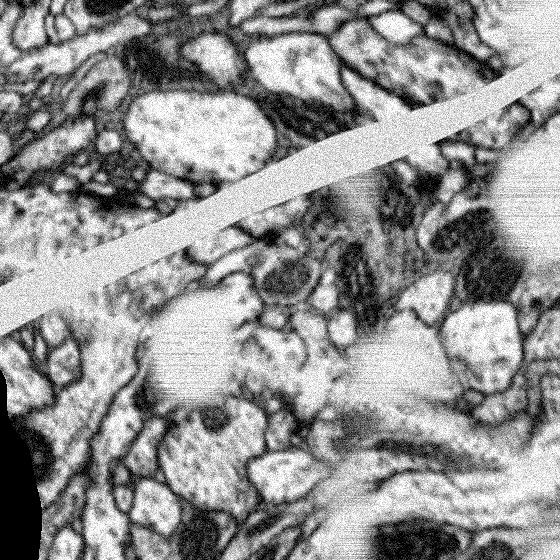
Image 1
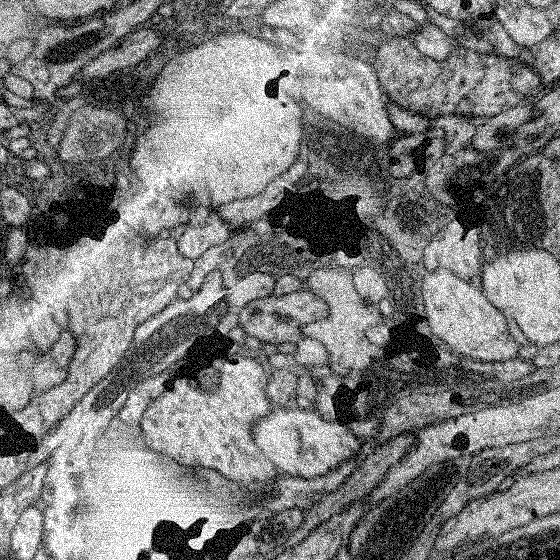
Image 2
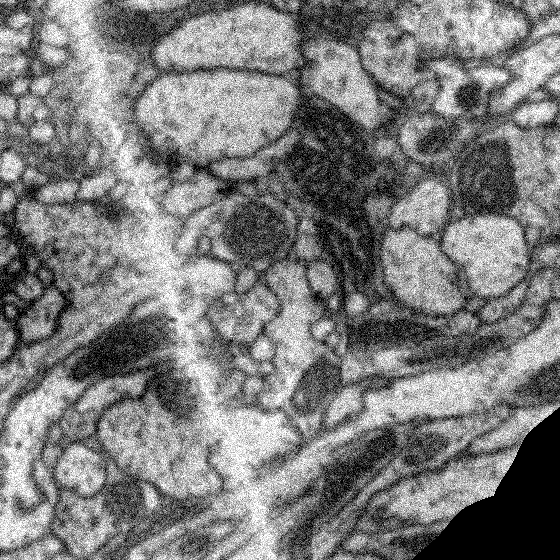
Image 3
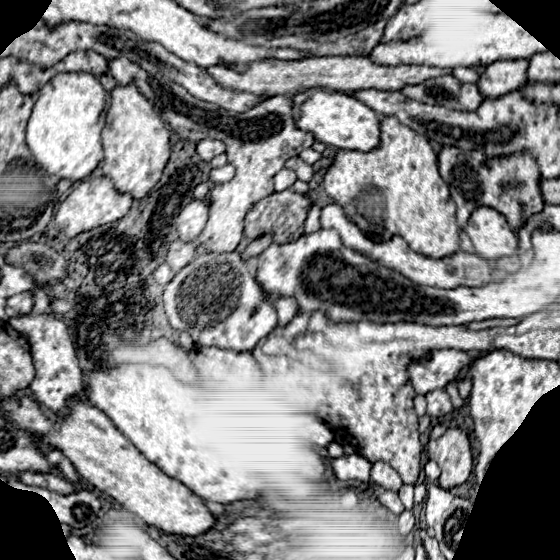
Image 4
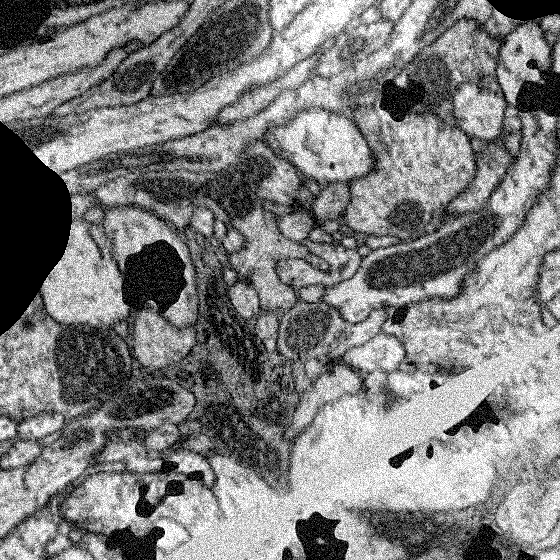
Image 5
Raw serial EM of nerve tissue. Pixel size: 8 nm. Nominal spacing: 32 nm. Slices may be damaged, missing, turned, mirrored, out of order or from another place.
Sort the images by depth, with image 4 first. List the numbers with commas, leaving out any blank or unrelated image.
4, 3, 2, 5, 1

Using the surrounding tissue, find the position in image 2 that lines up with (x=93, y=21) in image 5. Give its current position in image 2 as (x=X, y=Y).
(x=523, y=519)

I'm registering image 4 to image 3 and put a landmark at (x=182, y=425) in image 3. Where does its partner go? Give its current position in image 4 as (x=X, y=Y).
(x=384, y=188)

